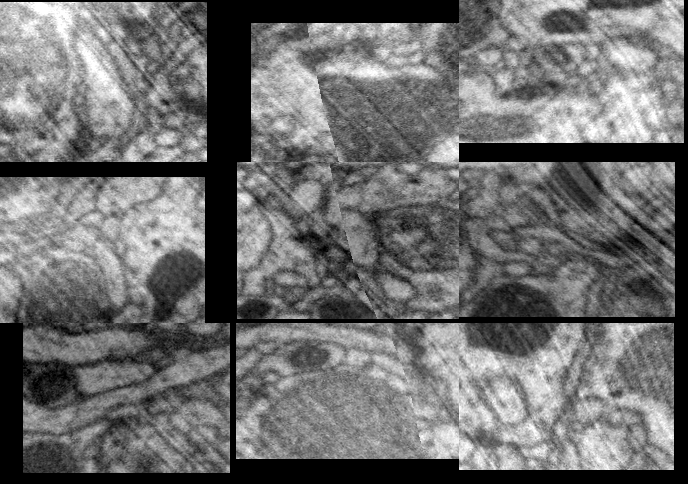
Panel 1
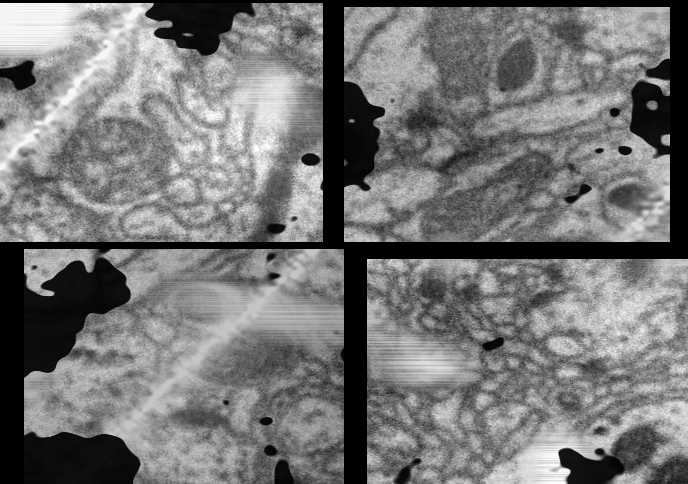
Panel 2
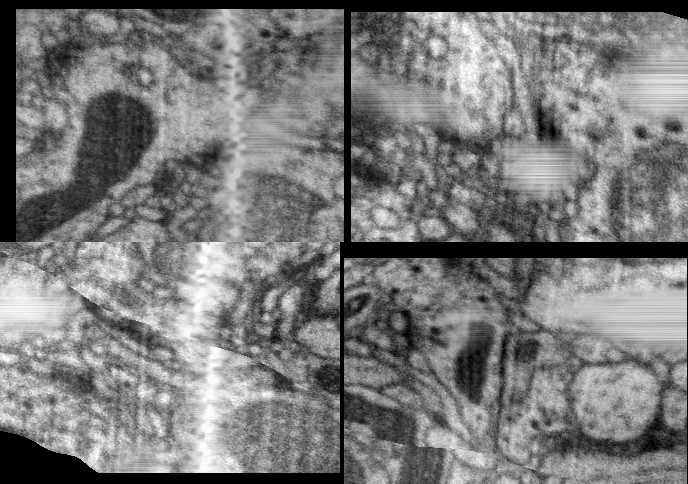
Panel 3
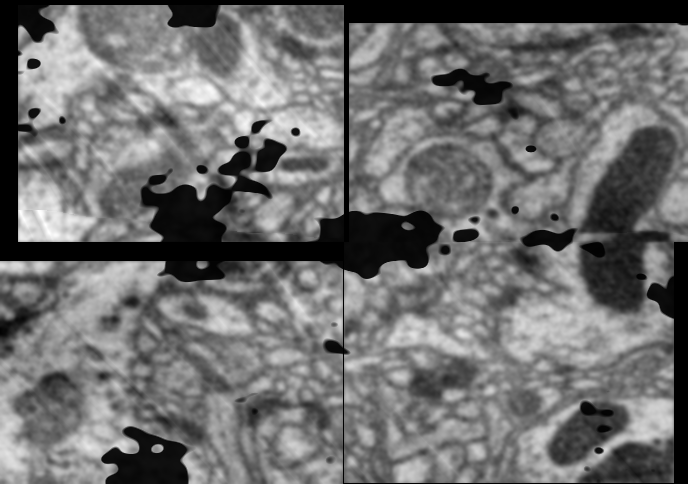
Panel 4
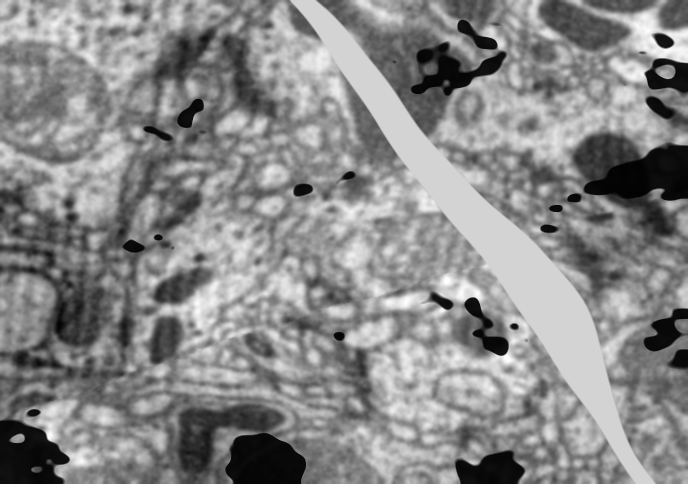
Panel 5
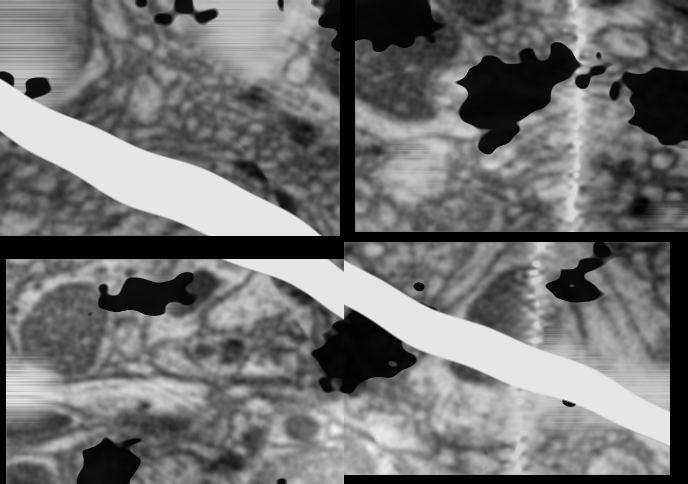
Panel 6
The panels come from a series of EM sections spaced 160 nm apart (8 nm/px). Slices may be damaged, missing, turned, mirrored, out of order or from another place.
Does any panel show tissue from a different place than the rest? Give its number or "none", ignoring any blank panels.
none

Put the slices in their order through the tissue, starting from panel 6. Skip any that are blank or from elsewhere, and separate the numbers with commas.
6, 1, 5, 3, 4, 2

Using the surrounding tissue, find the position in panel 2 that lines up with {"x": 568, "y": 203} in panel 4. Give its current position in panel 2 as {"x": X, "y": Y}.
{"x": 243, "y": 157}

